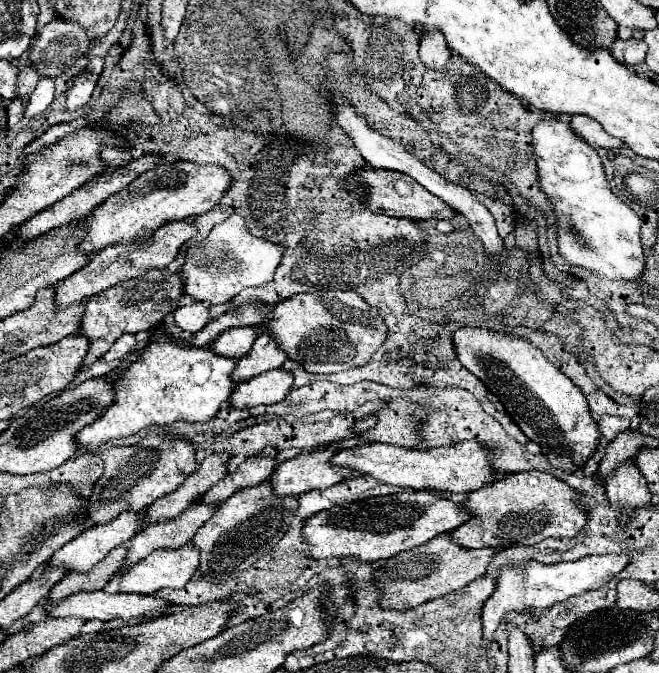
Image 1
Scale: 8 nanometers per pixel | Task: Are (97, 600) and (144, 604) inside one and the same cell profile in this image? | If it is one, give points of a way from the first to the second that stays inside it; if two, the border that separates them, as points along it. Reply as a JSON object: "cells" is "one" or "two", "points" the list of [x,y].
{"cells":"one","points":[[118,604]]}

